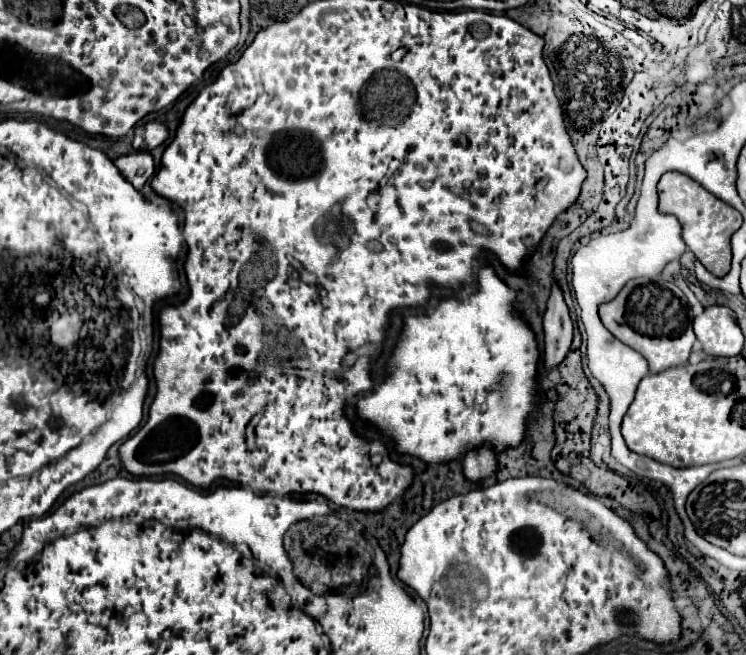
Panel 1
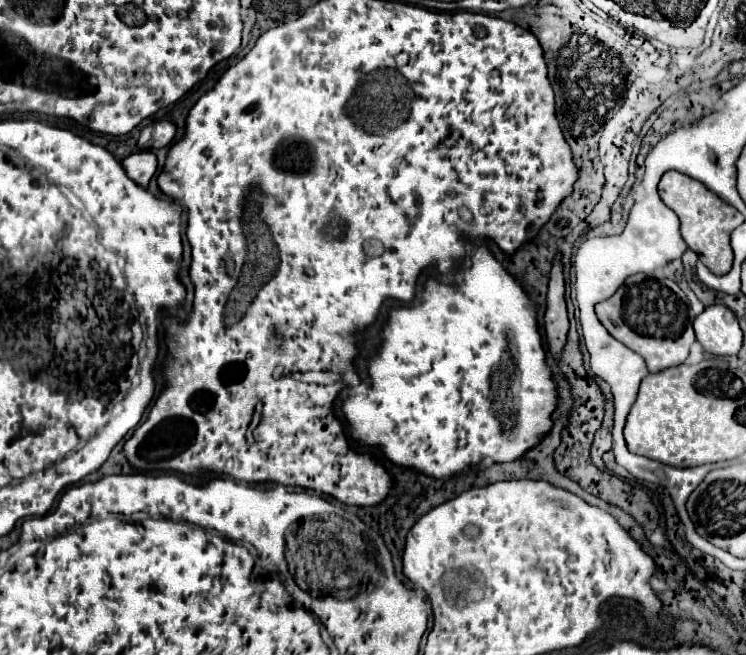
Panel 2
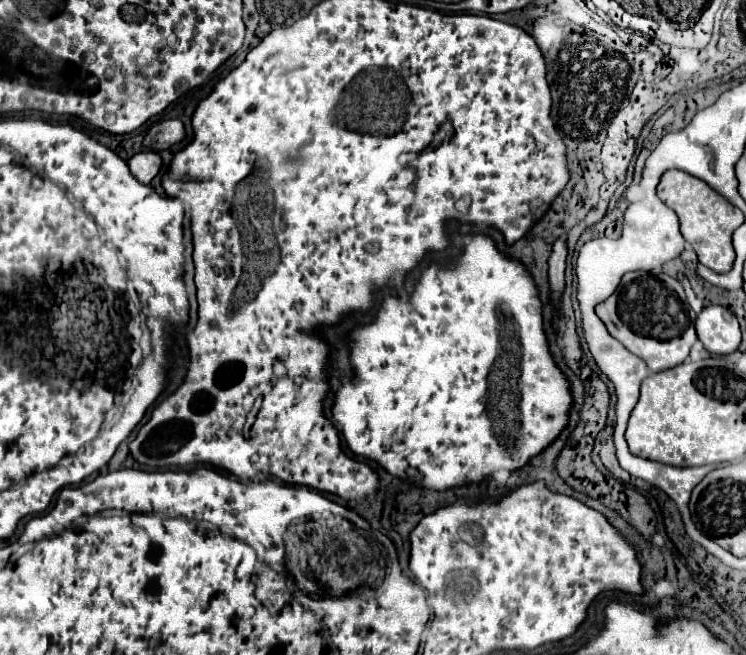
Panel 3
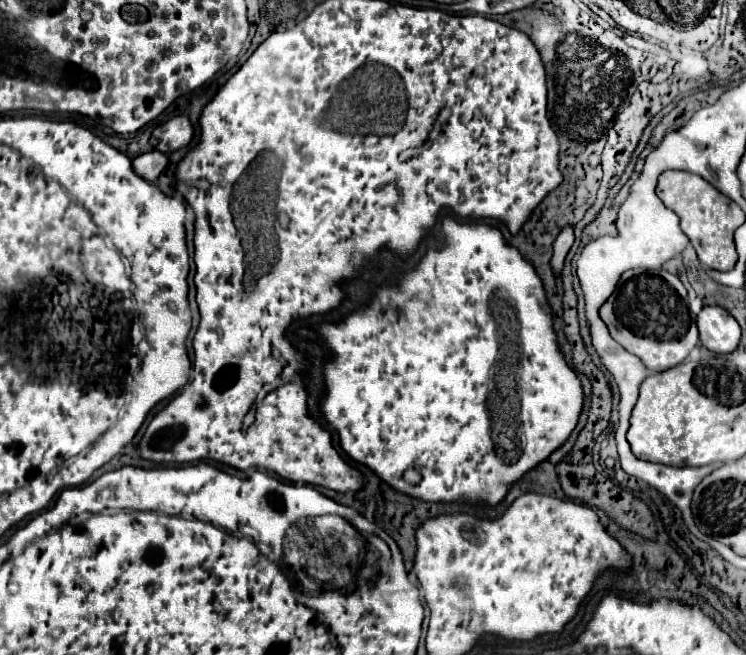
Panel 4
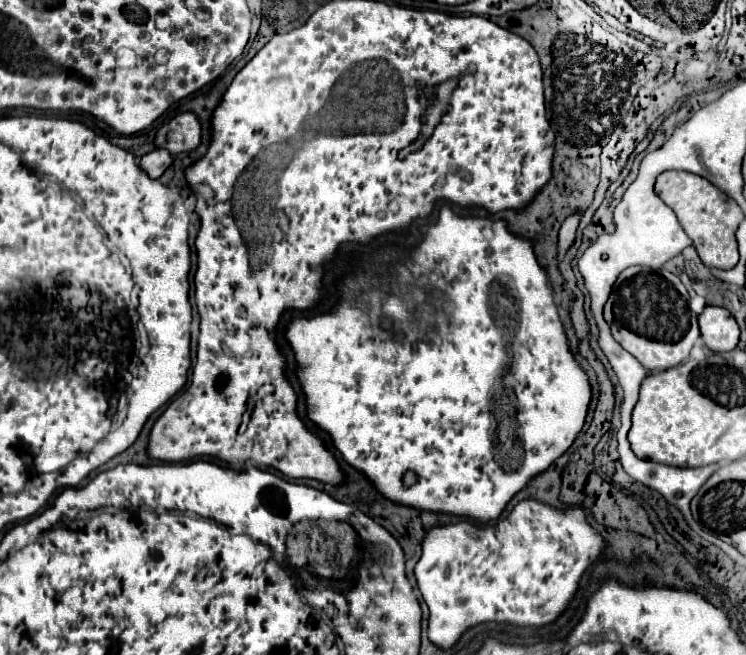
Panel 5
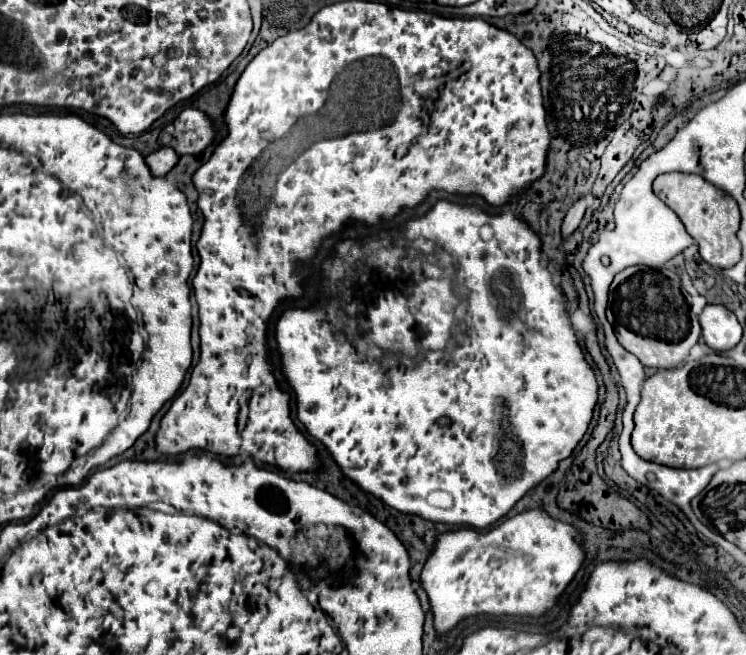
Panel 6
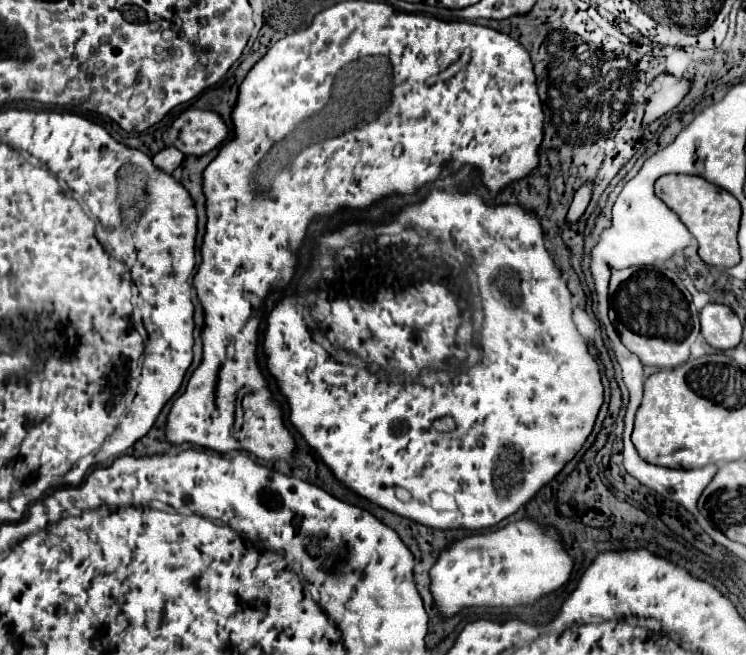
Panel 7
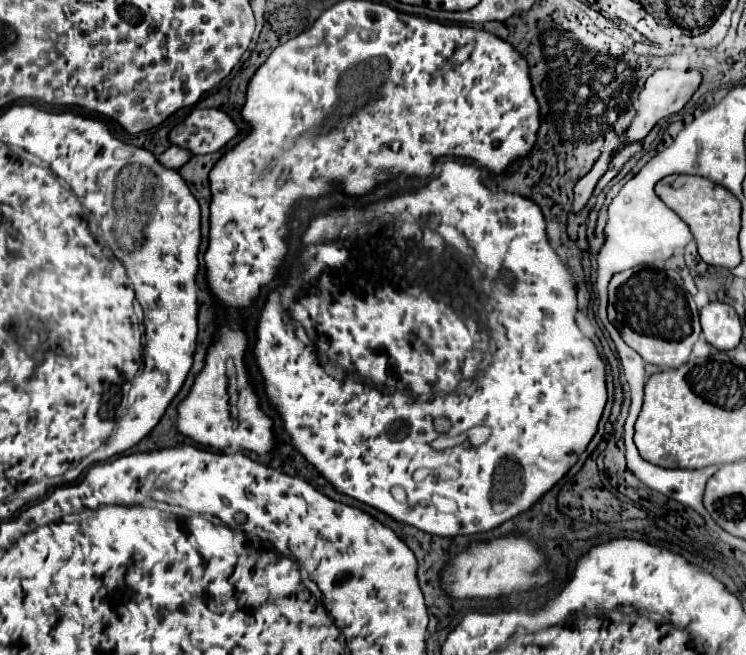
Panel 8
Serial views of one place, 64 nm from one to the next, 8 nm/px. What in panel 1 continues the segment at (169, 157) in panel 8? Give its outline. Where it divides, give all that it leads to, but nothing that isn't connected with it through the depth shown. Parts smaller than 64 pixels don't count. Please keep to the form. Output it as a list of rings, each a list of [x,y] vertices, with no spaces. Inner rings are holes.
[[[136,152],[130,156],[120,156],[116,160],[116,166],[126,176],[126,180],[130,180],[134,184],[136,190],[140,190],[154,174],[154,158],[148,152]]]

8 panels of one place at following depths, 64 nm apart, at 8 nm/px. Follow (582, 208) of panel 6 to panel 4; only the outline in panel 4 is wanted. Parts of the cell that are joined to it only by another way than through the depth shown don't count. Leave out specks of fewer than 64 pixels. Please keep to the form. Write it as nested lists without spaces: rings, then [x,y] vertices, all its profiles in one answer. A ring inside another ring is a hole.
[[[568,224],[568,228],[564,228],[564,232],[560,232],[560,236],[554,242],[554,256],[552,256],[552,268],[556,274],[560,274],[564,258],[568,254],[568,250],[574,244],[574,226]]]

